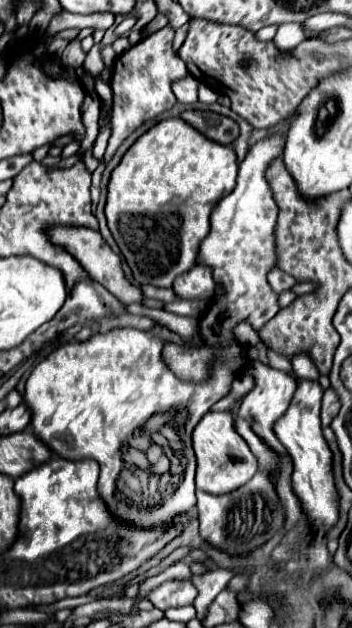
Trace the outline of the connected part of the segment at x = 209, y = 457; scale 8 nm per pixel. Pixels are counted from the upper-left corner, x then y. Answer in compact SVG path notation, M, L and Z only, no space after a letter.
M206 413L200 423L196 425L194 433L194 453L196 453L196 489L222 495L242 487L246 481L254 477L258 471L258 459L246 445L246 441L234 429L234 415L232 413Z

